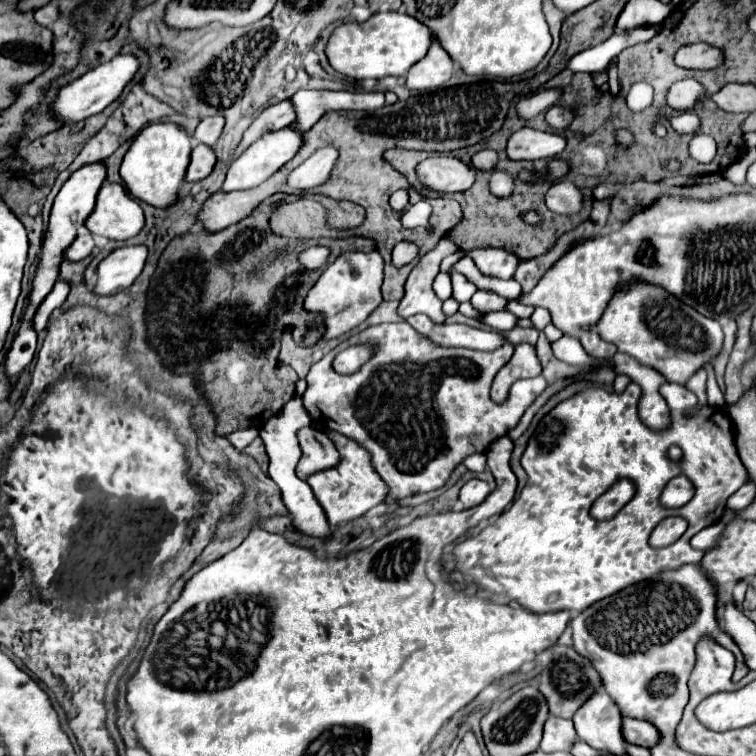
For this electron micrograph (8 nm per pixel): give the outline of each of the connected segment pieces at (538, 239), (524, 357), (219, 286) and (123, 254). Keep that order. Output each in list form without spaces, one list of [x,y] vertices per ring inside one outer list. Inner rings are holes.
[[[477,178],[471,190],[467,192],[457,192],[453,198],[461,204],[463,208],[463,218],[447,232],[451,240],[455,240],[457,248],[461,250],[473,250],[473,248],[483,248],[483,246],[503,246],[515,252],[519,258],[535,258],[545,254],[557,240],[559,234],[575,228],[581,220],[587,218],[587,210],[583,210],[579,216],[575,216],[575,222],[571,216],[555,216],[551,210],[545,208],[545,198],[537,190],[525,190],[523,184],[519,184],[509,198],[497,198],[489,192],[489,180],[487,178]],[[537,208],[541,210],[543,224],[541,226],[527,226],[521,220],[521,212]],[[579,218],[579,220],[577,220]]]
[[[517,344],[513,358],[499,370],[491,386],[491,398],[503,402],[509,394],[509,388],[519,378],[533,378],[541,374],[541,364],[537,360],[535,348],[529,344]]]
[[[275,194],[267,198],[263,204],[255,208],[255,212],[219,232],[199,230],[197,234],[183,234],[171,240],[165,248],[159,266],[151,278],[149,290],[149,304],[147,304],[147,326],[149,326],[149,340],[159,350],[161,358],[169,364],[169,368],[177,370],[179,374],[197,372],[199,380],[203,382],[203,390],[207,392],[209,402],[213,402],[213,410],[217,414],[217,434],[231,434],[239,428],[247,428],[251,424],[263,426],[287,400],[295,396],[295,382],[297,374],[291,372],[291,366],[279,364],[279,348],[281,338],[287,328],[291,328],[293,340],[299,346],[313,346],[323,330],[309,330],[305,326],[303,314],[303,300],[307,290],[317,282],[321,270],[303,270],[299,264],[299,252],[309,246],[327,246],[331,250],[327,264],[331,264],[341,252],[347,250],[375,250],[375,240],[351,236],[351,238],[319,238],[319,240],[289,240],[283,236],[275,236],[269,226],[271,212],[275,210],[273,204],[279,202],[293,202],[295,196]]]
[[[123,246],[113,250],[99,264],[99,282],[95,286],[95,294],[117,294],[129,288],[135,278],[141,274],[147,260],[147,246]]]

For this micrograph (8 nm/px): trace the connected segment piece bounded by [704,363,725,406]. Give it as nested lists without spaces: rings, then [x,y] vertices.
[[[707,363],[704,367],[707,370],[707,376],[709,380],[709,384],[707,384],[707,397],[708,403],[712,406],[723,406],[724,401],[724,394],[721,392],[713,372],[713,366],[711,363]]]

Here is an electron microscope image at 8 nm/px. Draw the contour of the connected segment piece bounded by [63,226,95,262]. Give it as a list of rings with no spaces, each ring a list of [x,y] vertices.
[[[81,226],[77,232],[77,240],[65,250],[65,260],[83,260],[87,258],[89,254],[95,252],[95,242],[93,242],[93,236],[91,232],[85,226]]]

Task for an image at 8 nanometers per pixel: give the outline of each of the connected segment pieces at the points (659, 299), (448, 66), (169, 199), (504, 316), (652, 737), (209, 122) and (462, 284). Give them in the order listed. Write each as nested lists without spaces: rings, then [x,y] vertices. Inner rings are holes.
[[[639,280],[611,298],[607,312],[603,312],[599,324],[595,324],[595,332],[615,344],[619,352],[659,370],[669,382],[677,384],[685,384],[705,362],[715,360],[723,344],[723,330],[717,320],[699,316],[695,308],[683,304],[677,296],[671,296],[655,284],[639,284]]]
[[[435,40],[429,52],[409,68],[407,88],[411,90],[435,90],[441,88],[453,74],[453,60]]]
[[[151,124],[143,128],[139,136],[131,142],[131,148],[121,164],[121,178],[135,198],[155,208],[169,208],[177,200],[185,170],[189,166],[189,156],[191,156],[191,140],[181,126]]]
[[[503,310],[503,312],[485,312],[481,318],[479,318],[485,326],[493,328],[493,330],[499,330],[499,332],[505,332],[505,330],[511,330],[517,322],[517,316],[513,316],[511,312]]]
[[[623,718],[623,738],[627,744],[651,748],[659,742],[659,732],[651,722],[635,720],[635,718]]]
[[[207,116],[207,118],[203,118],[199,122],[199,126],[197,126],[197,130],[195,130],[195,136],[193,136],[195,142],[203,142],[207,146],[215,146],[217,138],[223,132],[223,124],[225,124],[223,116]]]
[[[453,272],[451,280],[453,280],[453,298],[459,302],[467,302],[477,292],[477,288],[469,280],[465,280],[465,276],[459,272],[457,274]]]

